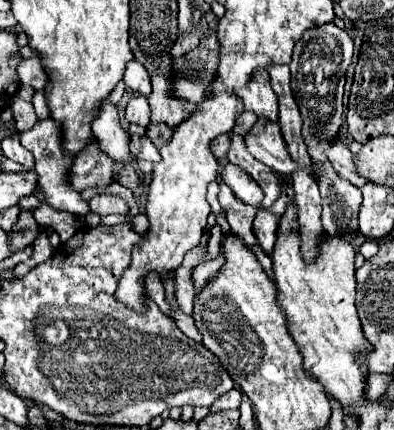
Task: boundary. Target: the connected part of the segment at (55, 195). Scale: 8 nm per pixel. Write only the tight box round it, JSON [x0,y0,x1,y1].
[20,118,90,216]

